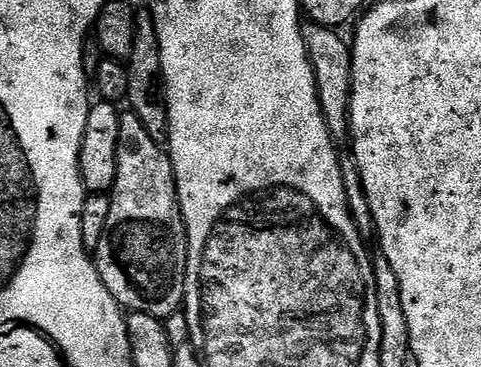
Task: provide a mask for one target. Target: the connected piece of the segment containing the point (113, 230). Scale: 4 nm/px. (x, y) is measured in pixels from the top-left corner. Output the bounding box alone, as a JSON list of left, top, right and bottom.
[93,110,187,318]

